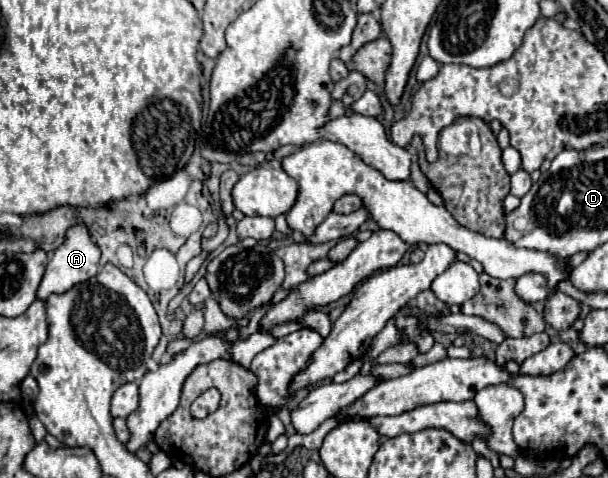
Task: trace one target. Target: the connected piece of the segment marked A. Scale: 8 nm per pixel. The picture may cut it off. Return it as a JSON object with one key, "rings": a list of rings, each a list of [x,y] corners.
{"rings":[[[76,224],[76,226],[70,226],[66,230],[66,236],[64,236],[64,242],[56,248],[52,260],[46,264],[46,274],[42,278],[42,284],[38,288],[38,298],[40,300],[46,300],[48,294],[62,294],[64,290],[70,290],[76,282],[86,282],[88,278],[96,276],[98,270],[100,270],[100,248],[98,244],[92,240],[90,232],[88,232],[88,226],[86,224]]]}

